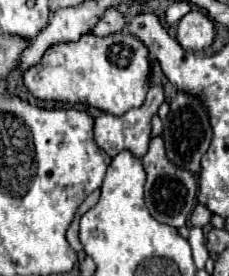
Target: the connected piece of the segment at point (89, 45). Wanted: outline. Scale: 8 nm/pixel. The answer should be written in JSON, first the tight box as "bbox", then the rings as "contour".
{"bbox":[24,34,150,116],"contour":[[[110,34],[110,36],[82,36],[82,40],[74,44],[58,44],[54,48],[46,50],[46,56],[42,58],[42,64],[36,64],[30,68],[30,72],[24,72],[24,86],[30,90],[32,96],[36,96],[42,102],[70,102],[70,104],[84,104],[88,108],[102,110],[112,116],[124,116],[132,108],[140,108],[146,100],[146,92],[150,88],[148,84],[150,76],[150,58],[148,48],[132,34]]]}

